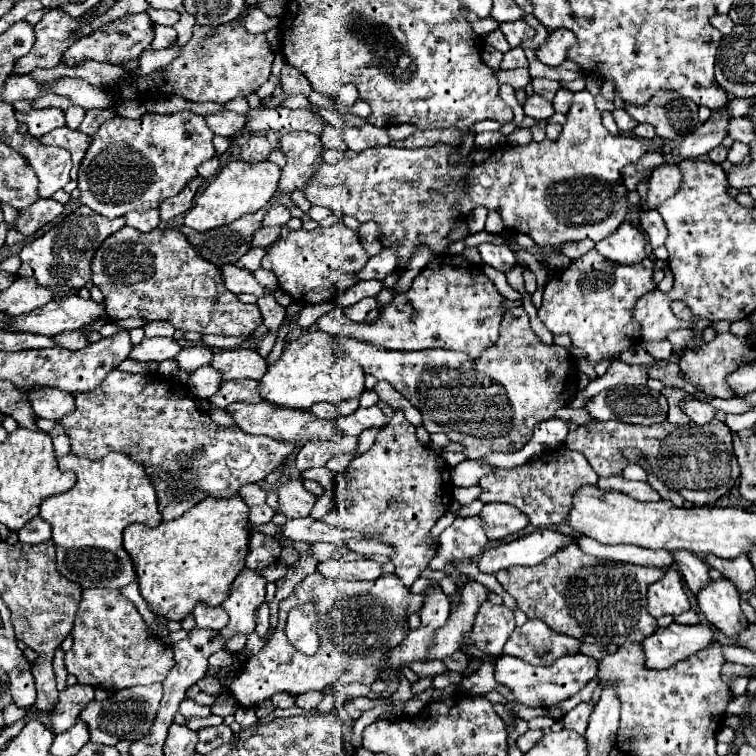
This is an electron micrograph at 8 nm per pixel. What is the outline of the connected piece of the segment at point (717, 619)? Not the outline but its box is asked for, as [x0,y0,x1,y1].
[698,580,748,638]

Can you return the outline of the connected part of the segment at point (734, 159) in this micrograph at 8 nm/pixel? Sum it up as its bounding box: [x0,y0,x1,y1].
[728,142,750,164]

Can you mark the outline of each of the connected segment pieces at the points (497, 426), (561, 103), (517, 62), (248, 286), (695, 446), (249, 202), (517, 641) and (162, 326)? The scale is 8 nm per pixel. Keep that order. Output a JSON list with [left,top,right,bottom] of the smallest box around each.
[[334,308,574,458],[554,90,572,114],[500,46,528,70],[222,266,264,298],[566,418,740,506],[184,160,280,232],[502,618,582,666],[144,322,176,338]]

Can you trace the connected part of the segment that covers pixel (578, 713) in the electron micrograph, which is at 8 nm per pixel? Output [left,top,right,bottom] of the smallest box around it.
[562,702,592,734]

